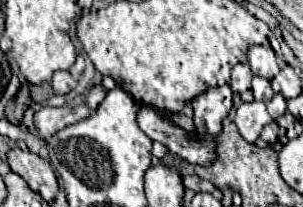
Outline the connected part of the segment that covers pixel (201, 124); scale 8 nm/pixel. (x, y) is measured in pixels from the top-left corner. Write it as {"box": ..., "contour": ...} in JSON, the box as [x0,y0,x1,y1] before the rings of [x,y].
{"box":[137,85,231,166],"contour":[[[229,85],[212,87],[199,94],[195,100],[193,100],[193,124],[195,124],[195,136],[188,138],[187,132],[181,127],[178,127],[174,123],[166,120],[163,116],[157,116],[155,112],[149,112],[151,108],[141,108],[137,112],[137,122],[139,122],[139,128],[151,138],[151,140],[157,140],[161,142],[171,154],[183,158],[185,162],[189,162],[191,166],[211,166],[215,162],[215,148],[217,148],[217,136],[221,134],[221,128],[223,128],[223,120],[227,118],[229,110],[231,110],[231,88]]]}

